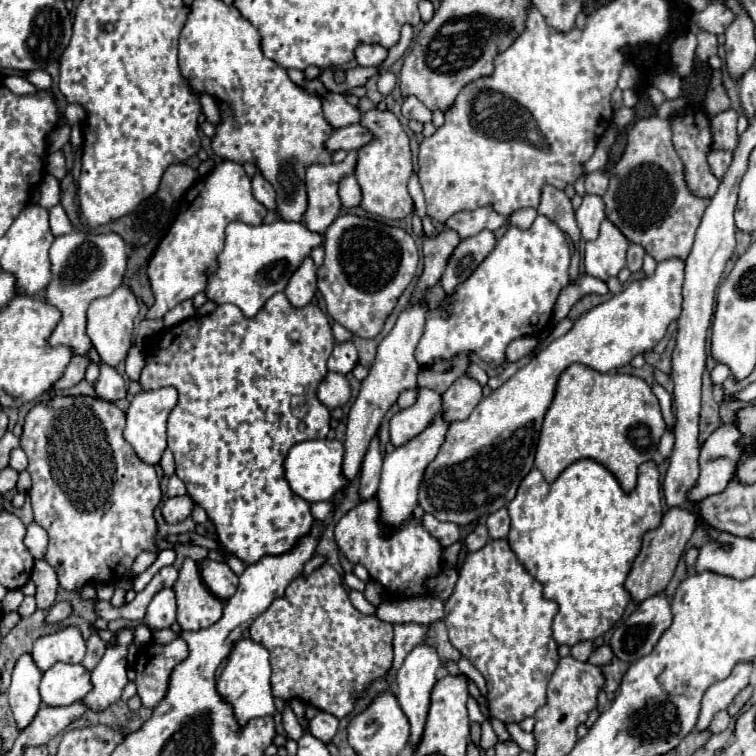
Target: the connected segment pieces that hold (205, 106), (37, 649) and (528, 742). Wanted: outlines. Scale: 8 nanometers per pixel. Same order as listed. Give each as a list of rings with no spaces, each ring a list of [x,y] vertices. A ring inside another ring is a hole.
[[[196,94],[196,98],[198,98],[198,102],[200,102],[200,106],[202,106],[202,112],[206,114],[206,118],[208,118],[208,122],[212,122],[212,124],[218,124],[218,120],[220,120],[220,116],[218,116],[218,104],[216,104],[216,100],[214,98],[210,98],[210,96],[206,96],[206,94]]]
[[[68,626],[56,634],[38,638],[32,650],[32,658],[38,670],[42,672],[52,668],[56,662],[78,664],[82,662],[84,654],[86,654],[86,644],[82,640],[82,634],[74,626]]]
[[[510,722],[510,724],[506,724],[506,730],[508,730],[508,734],[512,736],[512,740],[522,748],[522,750],[526,750],[526,752],[536,752],[536,738],[534,738],[534,734],[530,732],[524,732],[516,722]]]

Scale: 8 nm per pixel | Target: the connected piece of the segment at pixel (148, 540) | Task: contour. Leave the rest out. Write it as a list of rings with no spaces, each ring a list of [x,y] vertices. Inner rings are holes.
[[[92,396],[56,398],[52,404],[40,402],[26,416],[20,448],[30,462],[30,502],[34,520],[46,528],[50,538],[44,560],[56,570],[64,590],[80,590],[86,584],[118,584],[128,576],[140,552],[160,550],[156,544],[158,522],[154,518],[154,510],[162,502],[160,482],[154,466],[144,464],[124,440],[124,424],[124,410]]]

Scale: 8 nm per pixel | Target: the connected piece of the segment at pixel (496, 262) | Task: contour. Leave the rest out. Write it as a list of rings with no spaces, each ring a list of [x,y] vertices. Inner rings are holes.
[[[538,216],[528,230],[510,226],[506,234],[496,242],[496,248],[486,256],[486,260],[474,270],[474,274],[456,288],[452,296],[446,296],[444,310],[448,318],[440,316],[440,310],[428,312],[426,330],[416,348],[416,360],[420,366],[428,366],[436,358],[450,358],[452,354],[470,354],[476,352],[488,364],[502,364],[506,360],[506,346],[522,336],[540,334],[552,320],[554,304],[560,292],[568,286],[568,266],[570,266],[570,248],[564,232],[544,216]]]

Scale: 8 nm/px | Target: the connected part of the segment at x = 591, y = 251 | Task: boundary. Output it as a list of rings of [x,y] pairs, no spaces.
[[[608,218],[600,226],[600,236],[592,242],[586,242],[584,250],[584,268],[586,274],[608,280],[616,276],[626,266],[626,250],[630,242],[608,222]]]

